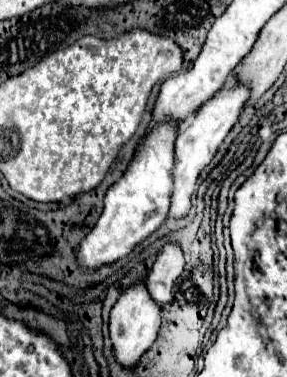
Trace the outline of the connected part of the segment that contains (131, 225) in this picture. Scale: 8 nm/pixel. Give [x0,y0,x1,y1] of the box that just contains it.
[75,123,177,271]

